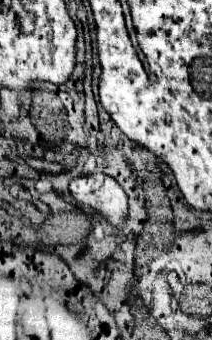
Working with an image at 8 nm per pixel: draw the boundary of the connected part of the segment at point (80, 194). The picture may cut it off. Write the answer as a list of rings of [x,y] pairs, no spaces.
[[[105,173],[77,177],[71,181],[71,195],[79,205],[87,205],[105,217],[113,229],[125,227],[129,211],[127,195],[113,177]]]

